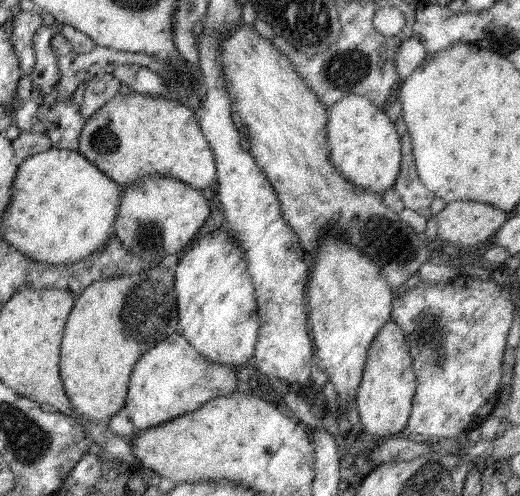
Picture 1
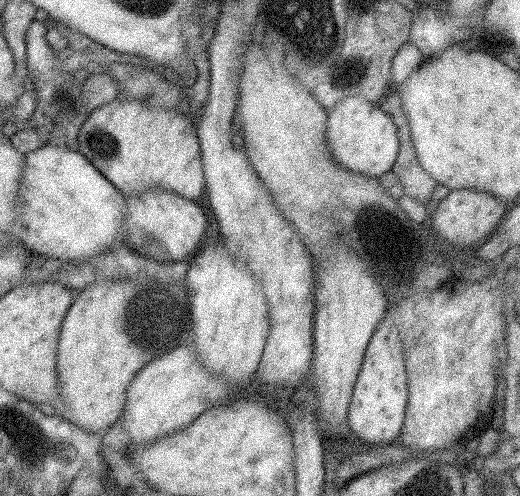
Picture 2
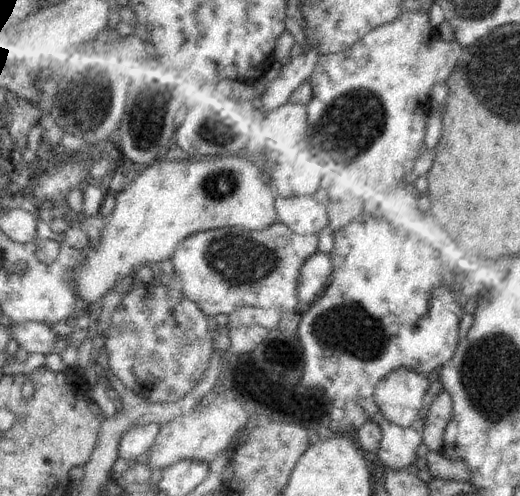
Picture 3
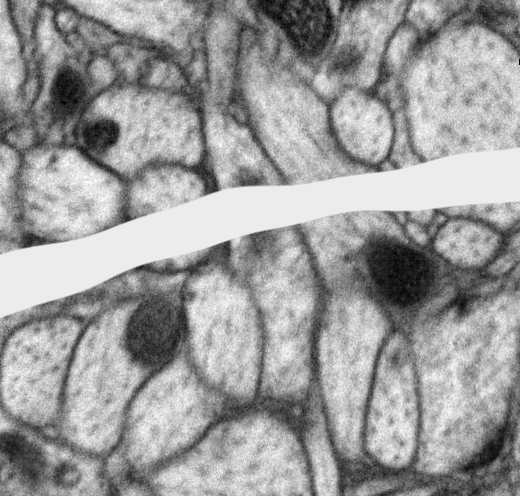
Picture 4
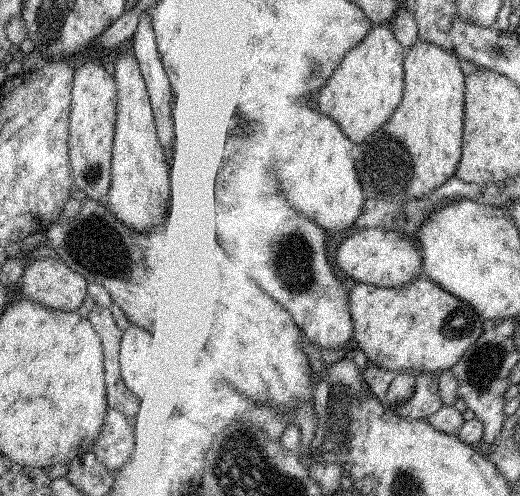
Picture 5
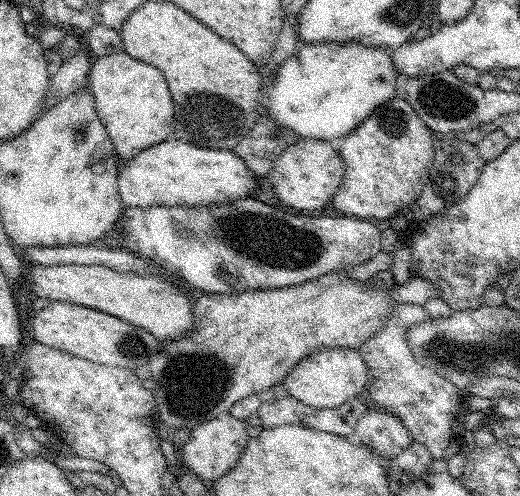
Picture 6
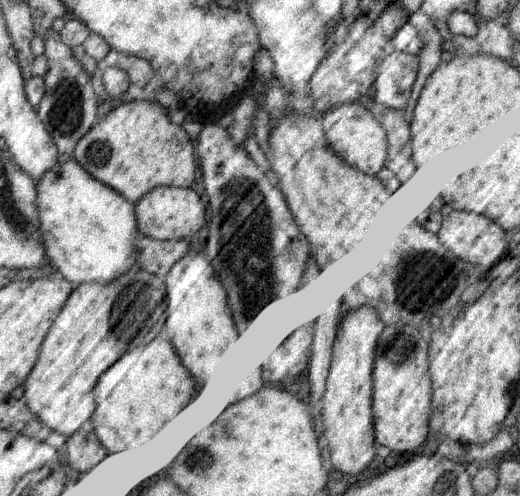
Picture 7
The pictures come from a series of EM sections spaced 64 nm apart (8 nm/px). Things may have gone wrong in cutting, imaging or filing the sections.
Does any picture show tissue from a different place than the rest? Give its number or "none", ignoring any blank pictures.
3

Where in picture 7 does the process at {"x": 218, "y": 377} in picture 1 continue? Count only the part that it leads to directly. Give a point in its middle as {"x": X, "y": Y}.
{"x": 135, "y": 399}

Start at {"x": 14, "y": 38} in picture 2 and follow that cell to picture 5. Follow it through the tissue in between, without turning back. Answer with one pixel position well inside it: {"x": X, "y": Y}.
{"x": 503, "y": 453}

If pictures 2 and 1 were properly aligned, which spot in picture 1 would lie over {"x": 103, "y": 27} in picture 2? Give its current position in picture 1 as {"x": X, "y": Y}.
{"x": 104, "y": 28}

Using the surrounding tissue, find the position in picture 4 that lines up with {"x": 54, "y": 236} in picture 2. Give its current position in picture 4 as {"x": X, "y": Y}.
{"x": 49, "y": 224}

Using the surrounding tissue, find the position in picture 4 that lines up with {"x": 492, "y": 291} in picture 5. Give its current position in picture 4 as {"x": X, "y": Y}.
{"x": 68, "y": 175}

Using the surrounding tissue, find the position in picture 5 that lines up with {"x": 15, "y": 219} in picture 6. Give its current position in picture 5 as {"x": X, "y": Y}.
{"x": 167, "y": 11}

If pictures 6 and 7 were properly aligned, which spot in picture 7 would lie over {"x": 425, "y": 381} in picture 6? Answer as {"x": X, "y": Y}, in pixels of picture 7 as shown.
{"x": 338, "y": 50}

